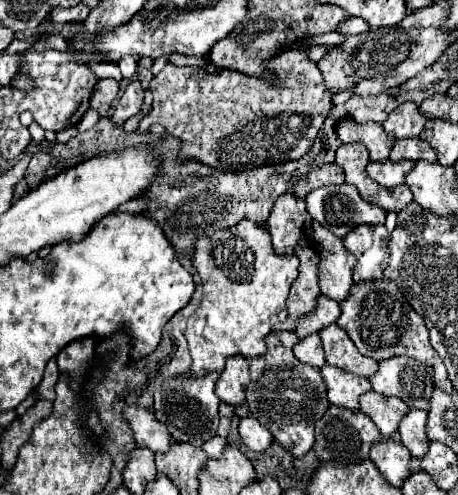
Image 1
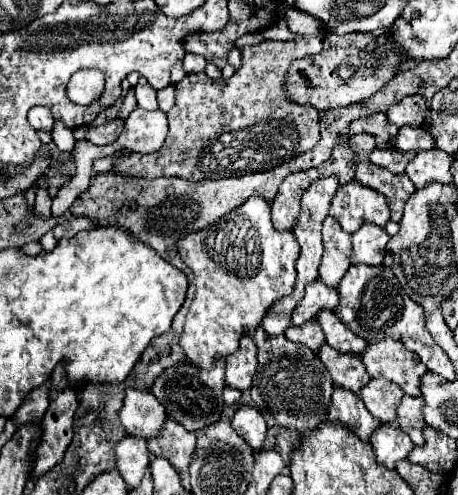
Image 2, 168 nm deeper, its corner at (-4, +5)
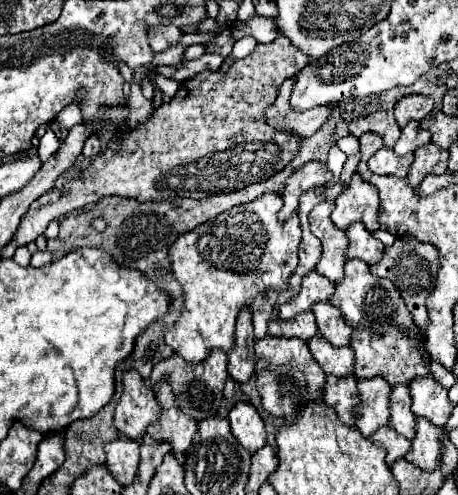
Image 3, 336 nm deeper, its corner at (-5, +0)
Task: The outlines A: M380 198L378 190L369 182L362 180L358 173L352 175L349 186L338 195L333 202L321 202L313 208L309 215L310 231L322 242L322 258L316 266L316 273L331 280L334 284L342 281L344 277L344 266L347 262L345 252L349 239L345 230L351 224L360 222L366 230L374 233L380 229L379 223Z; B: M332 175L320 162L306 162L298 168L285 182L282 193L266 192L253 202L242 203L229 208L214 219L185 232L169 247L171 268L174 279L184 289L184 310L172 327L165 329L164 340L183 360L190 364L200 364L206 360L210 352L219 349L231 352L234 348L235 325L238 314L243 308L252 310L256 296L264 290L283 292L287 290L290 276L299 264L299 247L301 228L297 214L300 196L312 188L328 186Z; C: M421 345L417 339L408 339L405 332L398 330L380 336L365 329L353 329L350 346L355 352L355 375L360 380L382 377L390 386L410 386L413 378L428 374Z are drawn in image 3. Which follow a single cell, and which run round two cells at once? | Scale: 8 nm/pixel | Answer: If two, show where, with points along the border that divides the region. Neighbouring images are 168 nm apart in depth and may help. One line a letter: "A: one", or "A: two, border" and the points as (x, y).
A: two, border (333, 202), (330, 212), (331, 221), (344, 231)
B: two, border (281, 193), (282, 204), (276, 216), (280, 220), (284, 220), (296, 213)
C: one

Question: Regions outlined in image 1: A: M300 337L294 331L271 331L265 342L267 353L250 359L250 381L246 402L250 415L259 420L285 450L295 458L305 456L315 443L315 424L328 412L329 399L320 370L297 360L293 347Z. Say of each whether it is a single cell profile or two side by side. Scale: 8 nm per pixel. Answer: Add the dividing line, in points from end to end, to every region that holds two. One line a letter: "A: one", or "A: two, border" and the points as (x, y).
A: one

